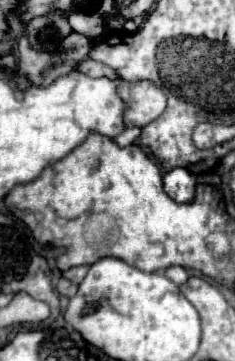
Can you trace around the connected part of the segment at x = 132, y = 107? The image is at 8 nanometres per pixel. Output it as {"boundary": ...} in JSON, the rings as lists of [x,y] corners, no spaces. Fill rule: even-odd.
{"boundary":[[[122,82],[118,92],[126,102],[126,127],[142,127],[149,124],[163,114],[167,105],[167,98],[162,94],[162,90],[150,82]]]}

